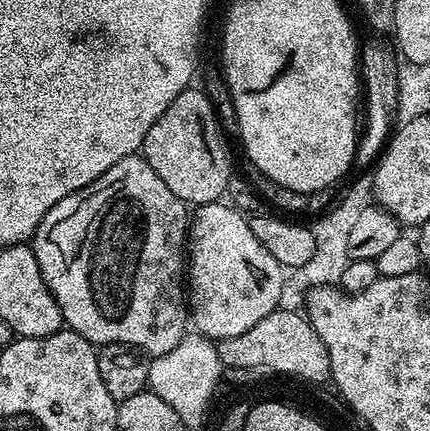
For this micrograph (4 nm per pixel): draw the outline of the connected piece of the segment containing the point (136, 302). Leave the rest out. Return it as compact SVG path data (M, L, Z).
M137 154L122 158L122 162L114 162L114 166L110 166L110 170L106 170L106 174L102 174L82 190L62 198L62 202L58 202L58 206L54 206L50 210L50 214L46 214L46 218L42 218L35 236L30 241L30 247L38 258L38 270L42 270L42 278L46 282L50 294L54 294L54 298L62 310L65 325L71 331L77 332L79 336L86 338L94 346L129 344L132 348L139 348L149 357L161 356L166 354L166 350L174 350L174 346L178 346L178 342L182 342L182 338L186 335L184 323L187 325L190 320L190 312L186 307L186 237L189 223L190 212L184 201L177 198L174 190L170 190L170 186L166 186L166 182L162 182L162 178L158 178L158 174L154 174L154 170L150 170L143 155Z

